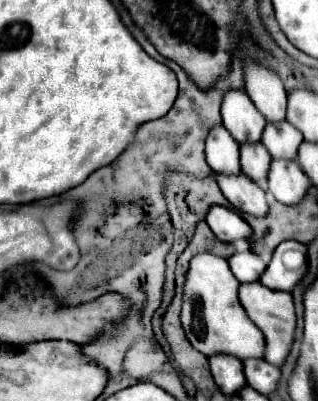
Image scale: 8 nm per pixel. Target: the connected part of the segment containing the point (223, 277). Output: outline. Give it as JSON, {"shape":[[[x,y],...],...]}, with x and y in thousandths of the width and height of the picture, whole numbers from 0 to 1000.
{"shape":[[[638,628],[601,648],[588,703],[582,703],[582,738],[575,738],[575,773],[569,803],[588,833],[588,848],[645,888],[720,883],[745,898],[821,898],[833,893],[833,843],[821,823],[770,788],[770,773],[752,753],[752,703],[720,673],[720,658],[670,633]]]}

